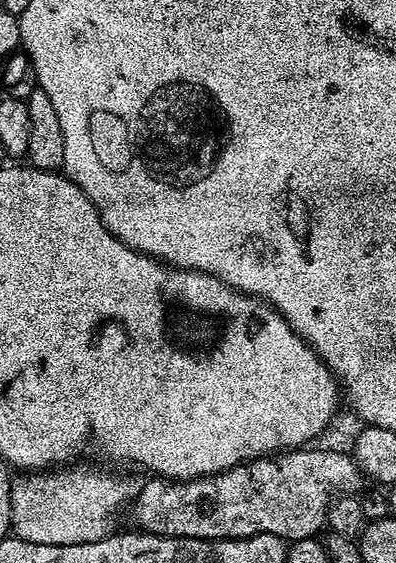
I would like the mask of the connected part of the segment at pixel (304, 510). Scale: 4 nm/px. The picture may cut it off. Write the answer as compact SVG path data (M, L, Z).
M304 446L299 450L284 450L279 454L269 454L266 456L260 456L256 460L245 460L244 463L234 466L233 468L227 468L225 472L215 472L212 476L200 476L197 480L165 480L163 478L152 478L152 481L141 490L136 496L136 524L135 527L141 532L149 532L155 536L181 536L182 538L202 538L203 540L221 540L222 538L250 538L254 534L274 534L278 538L282 538L286 542L293 540L301 540L302 538L310 538L311 536L319 537L321 533L325 531L328 523L328 507L337 494L356 494L361 491L360 480L362 481L362 473L356 461L352 459L351 455L347 451L335 452L332 448L312 448L316 446Z

